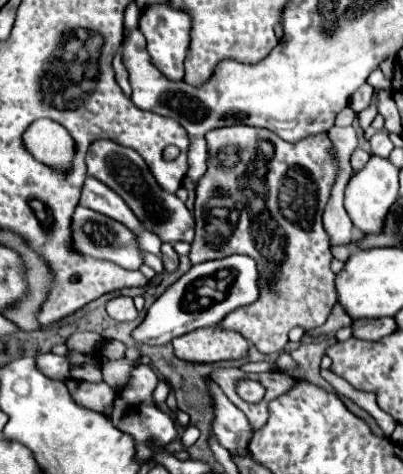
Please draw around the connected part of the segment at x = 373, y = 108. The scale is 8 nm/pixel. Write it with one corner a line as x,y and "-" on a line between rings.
375,89
369,107
359,113
359,121
361,121
361,127
363,127
363,129
367,129
367,127
371,125
371,121
373,121
373,117
377,115
377,95
379,95
379,91
381,91
381,89

